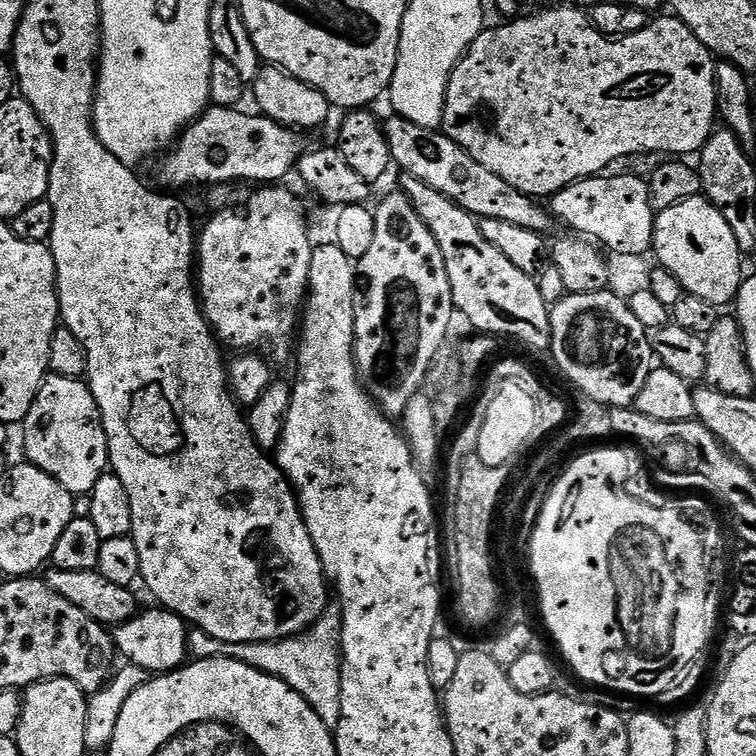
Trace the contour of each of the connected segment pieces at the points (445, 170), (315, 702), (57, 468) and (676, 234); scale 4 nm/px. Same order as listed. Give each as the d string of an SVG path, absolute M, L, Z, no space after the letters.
M393 115L393 120L384 120L382 124L382 131L384 133L384 141L390 146L390 154L392 155L393 165L398 169L401 168L401 173L413 176L418 178L418 182L426 182L426 186L430 186L434 190L438 190L438 194L442 194L446 198L450 198L458 206L462 206L462 210L469 212L471 216L475 216L480 220L485 220L486 218L498 218L498 222L511 222L514 226L526 226L526 230L531 232L538 232L541 234L548 234L548 231L551 230L552 224L554 225L554 217L547 207L544 208L539 199L530 197L525 194L525 192L519 192L514 186L510 186L502 178L498 178L498 174L494 174L494 170L486 170L486 166L482 166L478 162L474 162L474 158L470 158L470 154L466 154L466 150L462 150L462 146L458 146L454 143L452 139L444 135L443 131L437 129L424 129L422 126L415 125L414 122L406 121L400 115Z
M328 610L308 631L288 640L271 640L261 644L227 644L208 632L196 630L189 635L188 651L198 660L210 660L213 656L237 660L286 682L286 686L290 686L315 710L327 728L335 730L340 721L341 625L341 613Z
M49 375L30 406L22 431L27 463L50 474L73 497L91 494L98 478L109 471L106 430L98 402L83 379Z
M703 195L690 198L686 202L678 202L678 206L670 206L656 217L656 229L652 239L654 256L657 256L659 267L670 270L678 282L682 282L685 293L689 296L706 298L706 302L717 306L731 305L742 283L740 259L742 253L734 238L734 230L726 226L726 218L722 218L719 210Z

